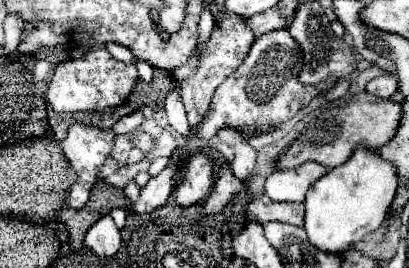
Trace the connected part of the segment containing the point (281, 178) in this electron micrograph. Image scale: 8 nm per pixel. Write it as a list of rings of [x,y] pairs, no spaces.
[[[316,161],[302,163],[294,169],[278,169],[266,179],[264,191],[272,201],[302,203],[308,187],[324,173],[326,173],[326,167],[322,167]]]

